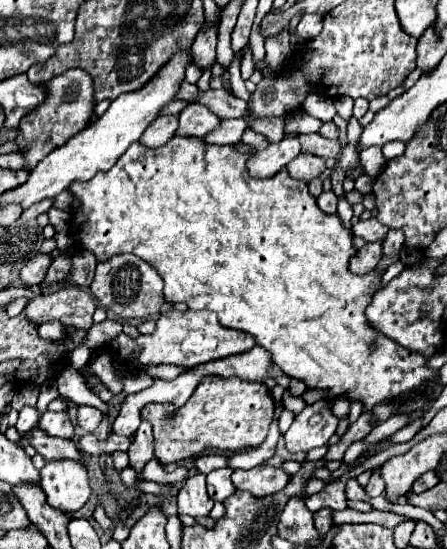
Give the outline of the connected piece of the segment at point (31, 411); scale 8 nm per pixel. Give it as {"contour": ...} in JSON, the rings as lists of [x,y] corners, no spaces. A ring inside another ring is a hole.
{"contour":[[[25,405],[21,411],[19,411],[19,419],[17,419],[17,431],[19,433],[25,433],[29,431],[31,427],[35,427],[39,423],[39,417],[41,417],[41,411],[35,407],[35,405]]]}

